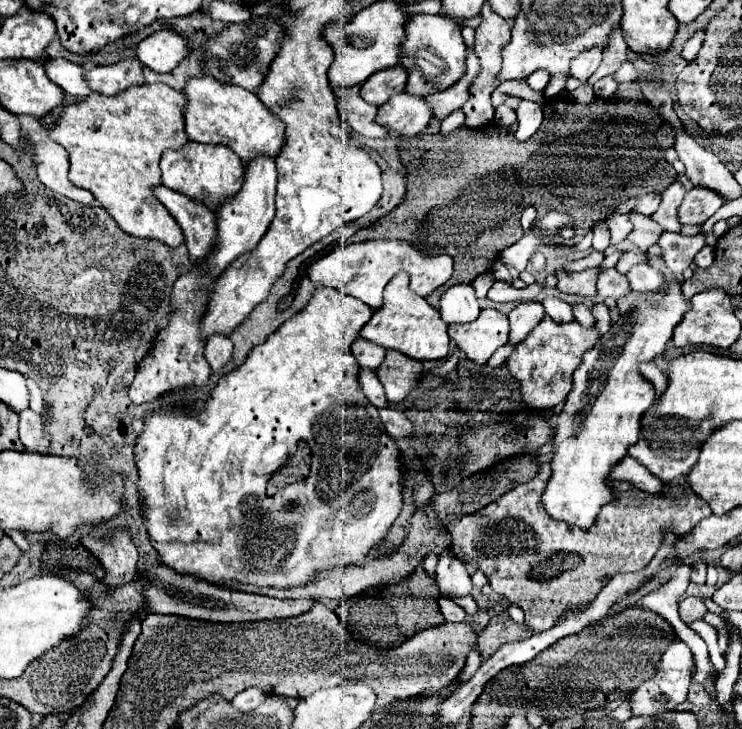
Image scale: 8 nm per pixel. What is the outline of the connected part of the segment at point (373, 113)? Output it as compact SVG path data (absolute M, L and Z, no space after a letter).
M349 94L339 102L339 112L343 122L369 138L383 138L389 134L389 128L377 122L379 108L373 104L367 104L359 94Z

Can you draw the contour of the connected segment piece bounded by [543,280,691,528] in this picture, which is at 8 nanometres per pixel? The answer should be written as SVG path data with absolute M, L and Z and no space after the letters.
M669 280L667 286L653 298L637 298L635 308L627 314L621 314L617 322L611 324L611 330L599 338L599 342L585 352L583 364L573 374L573 388L567 396L567 402L559 414L557 426L555 426L555 450L553 450L553 474L549 478L549 484L543 492L543 504L547 514L551 514L555 520L565 520L571 526L589 528L599 512L599 508L607 502L611 502L611 488L605 484L609 478L609 470L613 464L617 464L621 458L627 456L627 448L639 440L639 422L645 410L649 410L655 402L655 388L653 384L643 378L639 372L639 364L653 362L657 356L661 356L667 348L667 342L673 336L673 328L681 322L685 312L689 312L691 302L685 300L681 292L681 282Z

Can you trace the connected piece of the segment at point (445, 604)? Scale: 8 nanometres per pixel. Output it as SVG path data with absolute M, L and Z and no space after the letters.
M441 596L437 602L439 602L439 610L445 622L465 622L465 612L453 600L447 600Z

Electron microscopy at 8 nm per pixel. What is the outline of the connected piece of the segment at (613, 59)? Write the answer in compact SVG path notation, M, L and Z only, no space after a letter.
M613 28L611 30L611 36L607 36L607 46L603 50L603 60L601 60L601 66L595 70L595 74L587 80L589 86L593 86L597 80L601 80L603 76L609 76L613 74L619 64L627 60L627 44L623 40L623 34L621 34L621 28Z

